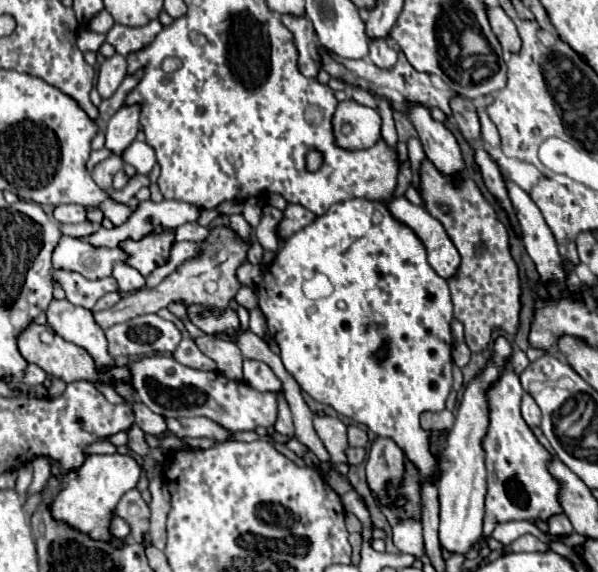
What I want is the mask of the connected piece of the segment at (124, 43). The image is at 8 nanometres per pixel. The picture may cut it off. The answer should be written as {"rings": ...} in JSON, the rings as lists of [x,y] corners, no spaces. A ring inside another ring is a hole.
{"rings":[[[157,19],[147,23],[145,27],[127,27],[127,25],[115,23],[107,33],[107,41],[117,49],[117,53],[129,55],[147,47],[159,35],[161,29],[163,25]]]}

